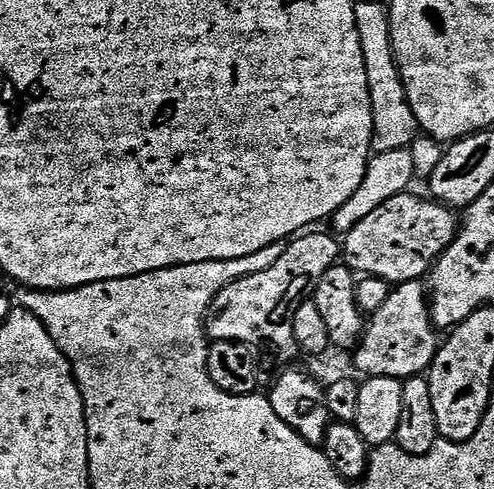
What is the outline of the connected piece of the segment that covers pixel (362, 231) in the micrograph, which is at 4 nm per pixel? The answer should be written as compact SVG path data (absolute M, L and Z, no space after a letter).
M403 194L384 202L372 210L364 222L345 233L344 260L355 273L375 276L386 280L391 286L422 280L434 261L457 236L460 220L447 205L433 198L421 200L410 195Z

